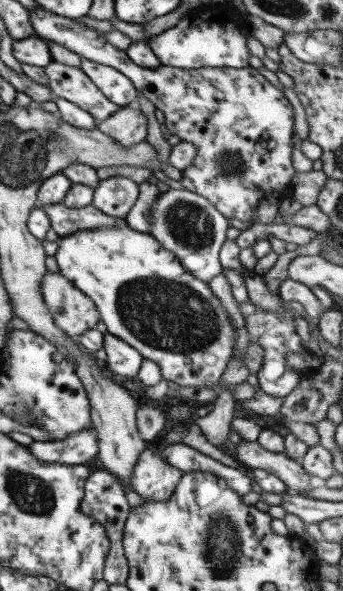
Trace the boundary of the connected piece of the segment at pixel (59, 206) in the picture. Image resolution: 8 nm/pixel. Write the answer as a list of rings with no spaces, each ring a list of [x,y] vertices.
[[[37,202],[37,208],[43,208],[45,214],[51,220],[51,226],[59,237],[65,237],[79,230],[91,230],[101,227],[121,227],[127,224],[123,218],[103,214],[92,204],[83,208],[69,208],[62,202],[55,204],[43,204]]]

